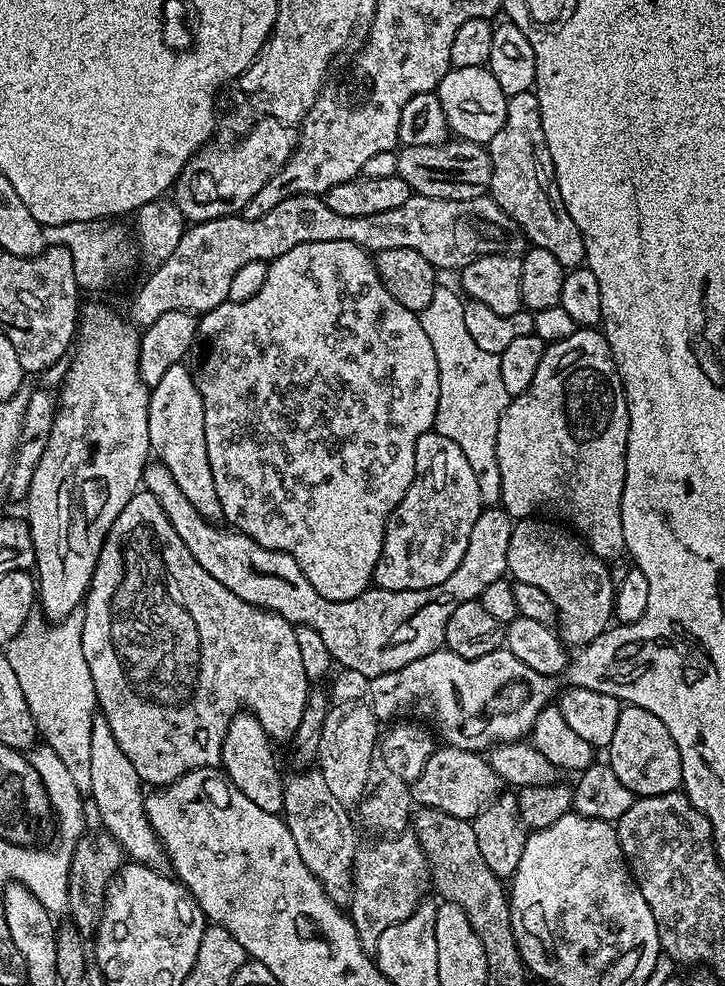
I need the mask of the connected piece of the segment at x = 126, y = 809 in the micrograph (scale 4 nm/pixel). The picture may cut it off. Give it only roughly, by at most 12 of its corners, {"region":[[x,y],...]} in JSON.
{"region":[[110,722],[90,730],[90,804],[129,861],[167,873],[145,785]]}

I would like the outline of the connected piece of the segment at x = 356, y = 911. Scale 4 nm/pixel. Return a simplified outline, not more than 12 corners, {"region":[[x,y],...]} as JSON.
{"region":[[415,831],[361,843],[352,925],[366,950],[430,892]]}

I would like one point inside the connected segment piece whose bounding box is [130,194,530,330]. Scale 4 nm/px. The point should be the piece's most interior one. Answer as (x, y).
(198, 277)

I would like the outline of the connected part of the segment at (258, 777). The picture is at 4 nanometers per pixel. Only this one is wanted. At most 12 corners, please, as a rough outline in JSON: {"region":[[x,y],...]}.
{"region":[[256,716],[227,727],[220,764],[266,813],[284,809],[284,776]]}

